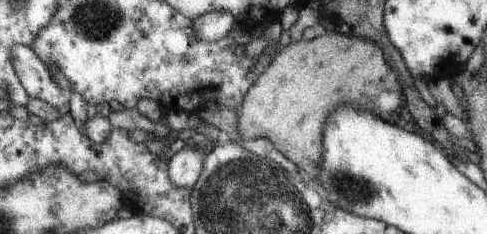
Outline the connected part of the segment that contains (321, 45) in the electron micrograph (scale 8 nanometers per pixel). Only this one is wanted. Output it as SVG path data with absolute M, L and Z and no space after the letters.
M328 30L318 31L316 36L311 39L299 39L295 42L289 42L286 46L281 48L276 55L273 56L272 60L266 64L266 67L263 69L259 79L249 88L246 92L245 99L241 102L241 105L238 108L237 112L237 131L240 134L242 140L253 140L256 138L268 138L270 142L274 142L274 146L278 148L278 152L282 156L286 156L288 160L292 160L296 166L304 166L304 164L314 164L320 160L320 142L322 142L322 124L324 124L324 118L328 116L328 112L334 110L334 106L338 105L352 105L357 109L364 109L365 111L370 111L376 116L381 117L381 114L378 113L378 110L374 108L374 100L380 96L380 92L394 92L398 86L396 82L396 73L390 68L390 64L386 61L384 52L380 45L377 45L374 41L362 38L362 37L353 37L341 35L340 33L335 33Z

